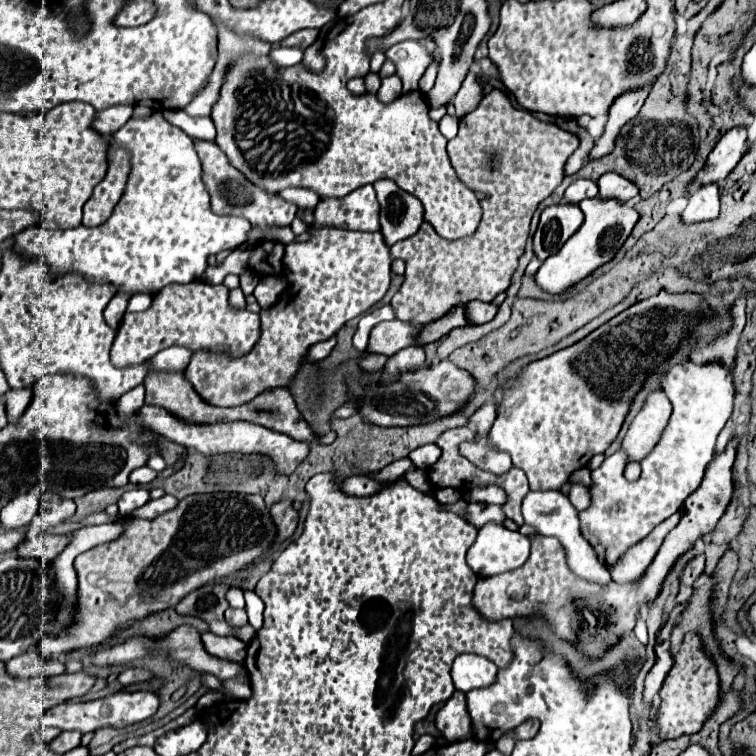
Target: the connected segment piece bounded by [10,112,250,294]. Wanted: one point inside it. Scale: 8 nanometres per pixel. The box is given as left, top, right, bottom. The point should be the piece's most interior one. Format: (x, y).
(162, 230)

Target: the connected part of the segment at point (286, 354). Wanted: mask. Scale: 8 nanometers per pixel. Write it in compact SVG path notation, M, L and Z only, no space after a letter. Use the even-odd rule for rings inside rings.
M340 228L312 230L308 242L294 242L284 252L284 274L291 281L280 298L260 312L262 334L256 348L240 360L216 360L206 352L196 352L184 370L184 378L210 404L244 404L264 390L290 386L308 348L334 336L348 320L370 310L390 286L390 246L382 232L354 232Z

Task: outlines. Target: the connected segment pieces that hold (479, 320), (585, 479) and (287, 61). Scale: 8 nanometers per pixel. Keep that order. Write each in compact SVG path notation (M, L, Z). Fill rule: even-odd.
M472 300L468 306L464 306L464 310L466 310L466 320L470 324L484 324L494 318L498 308L494 304L484 304L480 300Z
M587 466L576 470L569 478L571 484L583 484L587 487L592 485L591 481L591 471Z
M276 48L276 50L270 50L268 56L278 68L288 68L300 62L302 52L304 52L302 48Z

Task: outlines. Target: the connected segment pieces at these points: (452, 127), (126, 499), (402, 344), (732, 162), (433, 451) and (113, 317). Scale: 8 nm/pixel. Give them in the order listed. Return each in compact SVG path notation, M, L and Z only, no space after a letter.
M445 116L439 122L439 130L446 137L447 140L451 140L456 136L459 127L459 118L456 116Z
M136 488L136 490L128 490L122 494L122 498L118 500L118 508L120 508L120 514L126 516L126 514L132 514L136 508L140 508L142 504L146 504L150 500L150 490L146 488Z
M398 318L390 322L380 322L372 328L370 332L370 342L368 342L368 352L374 354L386 354L392 356L398 350L416 344L424 324L412 324L412 322L402 322Z
M732 128L732 130L728 130L718 140L714 150L708 154L704 168L696 174L696 178L692 180L690 188L694 190L698 186L716 184L716 182L724 180L732 172L732 168L738 164L738 160L744 156L746 150L748 150L746 128Z
M428 444L428 446L418 448L416 452L412 452L410 460L414 462L414 466L426 468L426 466L432 466L440 456L442 456L442 448L436 446L436 444Z
M114 296L114 298L108 302L108 306L106 306L106 310L104 310L104 318L106 318L106 324L108 324L110 328L118 330L120 320L122 320L122 316L124 316L124 312L126 312L126 304L128 304L128 296Z

